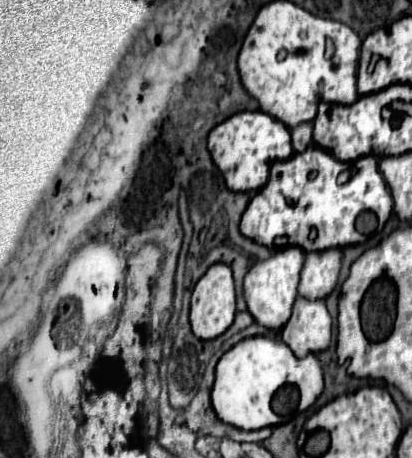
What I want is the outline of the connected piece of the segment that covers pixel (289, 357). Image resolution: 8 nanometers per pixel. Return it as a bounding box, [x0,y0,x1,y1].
[211,337,323,431]

